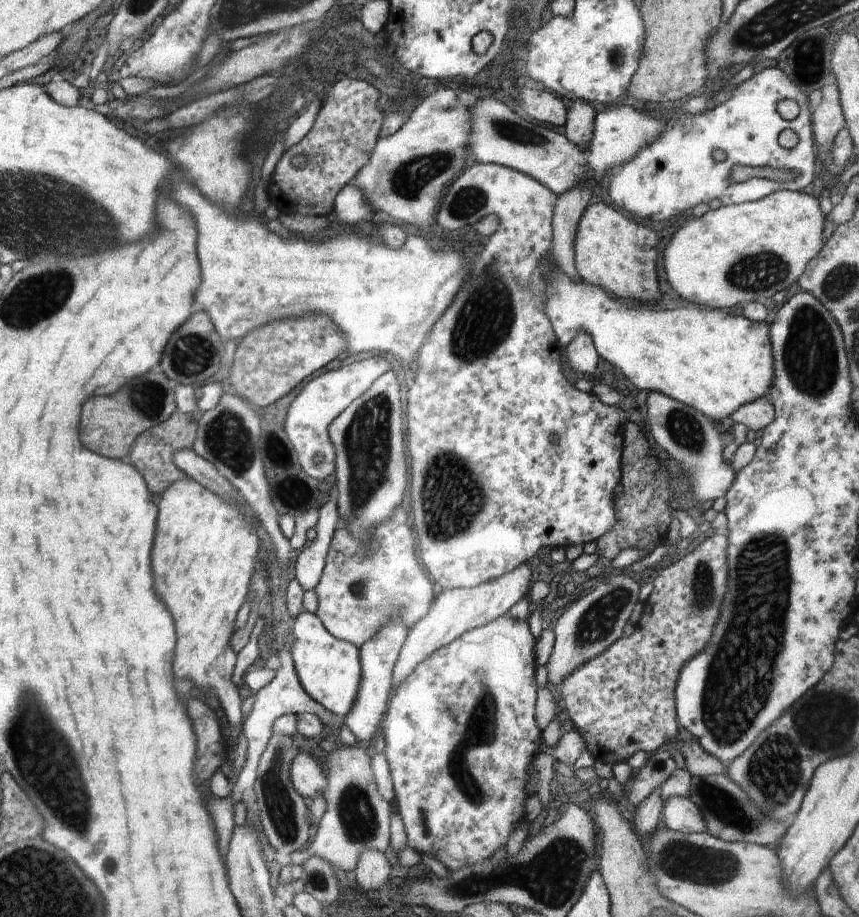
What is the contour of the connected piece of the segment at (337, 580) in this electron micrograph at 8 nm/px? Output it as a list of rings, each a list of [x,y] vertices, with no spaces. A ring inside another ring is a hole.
[[[400,502],[392,516],[372,530],[370,544],[366,546],[362,546],[348,532],[348,522],[339,520],[320,582],[315,588],[319,602],[316,616],[336,640],[360,648],[390,622],[404,622],[412,628],[430,612],[438,589],[419,562],[417,539],[413,524],[409,522],[410,516],[411,513]]]

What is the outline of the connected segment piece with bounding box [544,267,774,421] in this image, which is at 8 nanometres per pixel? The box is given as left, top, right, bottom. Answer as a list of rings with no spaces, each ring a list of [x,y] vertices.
[[[557,267],[556,270],[552,272],[551,281],[546,284],[546,304],[544,304],[544,312],[546,312],[546,316],[548,316],[554,332],[556,332],[558,344],[561,349],[567,347],[568,344],[576,338],[578,332],[586,332],[586,334],[592,336],[594,346],[598,348],[597,353],[602,356],[604,360],[610,362],[612,366],[621,370],[622,374],[634,384],[635,388],[648,393],[661,392],[674,400],[691,406],[694,411],[699,410],[704,416],[708,416],[708,418],[712,418],[712,420],[718,421],[722,418],[730,417],[736,410],[740,410],[741,406],[746,406],[750,404],[750,402],[756,402],[758,398],[769,396],[770,390],[772,390],[772,384],[774,384],[774,368],[772,367],[770,330],[766,320],[764,320],[764,322],[754,322],[748,320],[744,315],[730,316],[730,314],[727,314],[724,310],[711,309],[710,307],[706,310],[706,308],[696,308],[696,306],[692,306],[692,308],[678,306],[676,310],[664,310],[664,312],[662,312],[662,310],[650,308],[650,306],[646,306],[646,304],[640,304],[640,308],[636,308],[636,306],[626,306],[625,303],[622,304],[620,301],[621,299],[608,294],[604,288],[590,286],[590,284],[582,280],[576,282],[576,280],[570,278],[570,276],[566,276],[566,274]]]

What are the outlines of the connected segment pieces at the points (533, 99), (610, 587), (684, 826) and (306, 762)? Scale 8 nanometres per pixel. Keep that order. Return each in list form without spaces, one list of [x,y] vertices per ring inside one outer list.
[[[521,89],[522,102],[526,105],[526,113],[538,122],[550,126],[564,126],[568,109],[562,100],[554,94],[537,89]]]
[[[609,572],[609,575],[602,578],[592,592],[588,592],[586,596],[564,610],[554,626],[554,647],[545,664],[549,683],[560,687],[574,670],[578,670],[592,658],[600,656],[606,648],[622,637],[623,628],[630,614],[640,601],[638,596],[640,588],[637,584],[637,576],[629,572],[625,574]]]
[[[668,798],[662,809],[662,825],[684,834],[706,831],[704,816],[689,798]]]
[[[298,753],[290,766],[290,778],[294,788],[311,802],[316,795],[324,796],[328,786],[326,770],[319,764],[320,760],[308,753]]]

